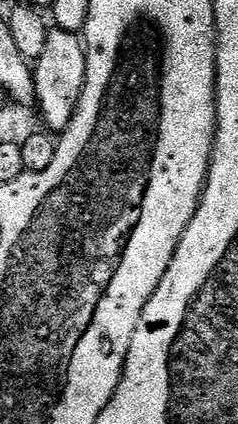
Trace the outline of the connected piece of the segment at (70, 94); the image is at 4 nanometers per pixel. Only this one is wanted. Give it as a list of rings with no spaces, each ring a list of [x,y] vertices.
[[[50,30],[47,49],[35,61],[33,80],[37,86],[38,102],[45,113],[44,126],[50,132],[61,133],[73,120],[77,103],[81,100],[81,90],[85,87],[87,57],[82,36],[75,31]]]

